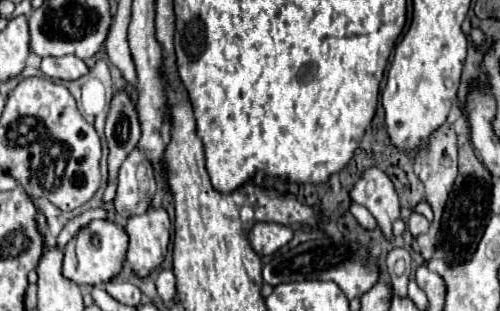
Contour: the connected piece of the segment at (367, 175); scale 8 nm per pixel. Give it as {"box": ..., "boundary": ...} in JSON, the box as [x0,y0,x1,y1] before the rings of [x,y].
{"box":[352,166,400,240],"boundary":[[[376,166],[368,168],[352,190],[352,200],[366,206],[376,218],[382,234],[394,240],[392,224],[400,218],[400,202],[392,180]]]}

